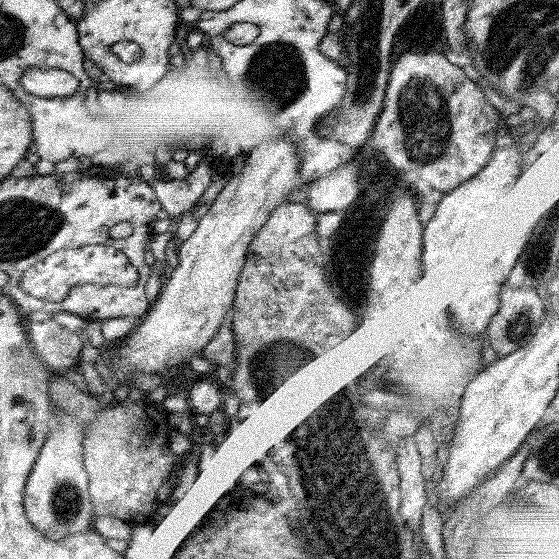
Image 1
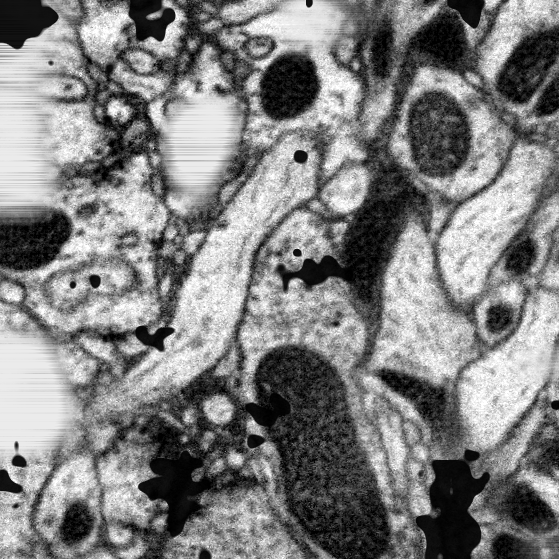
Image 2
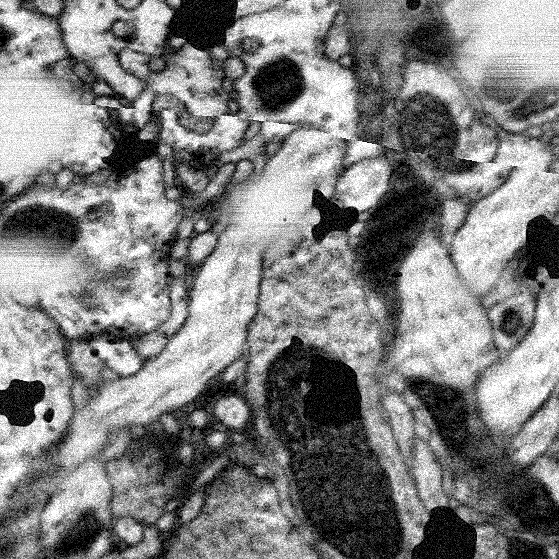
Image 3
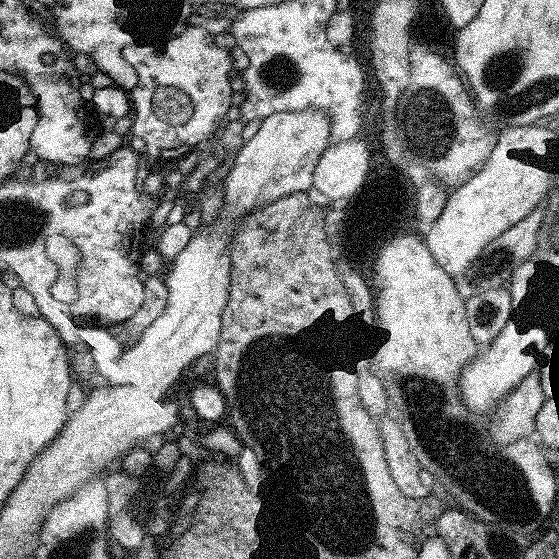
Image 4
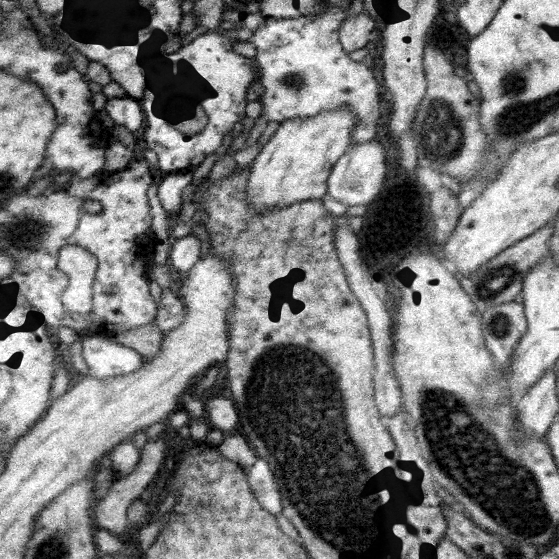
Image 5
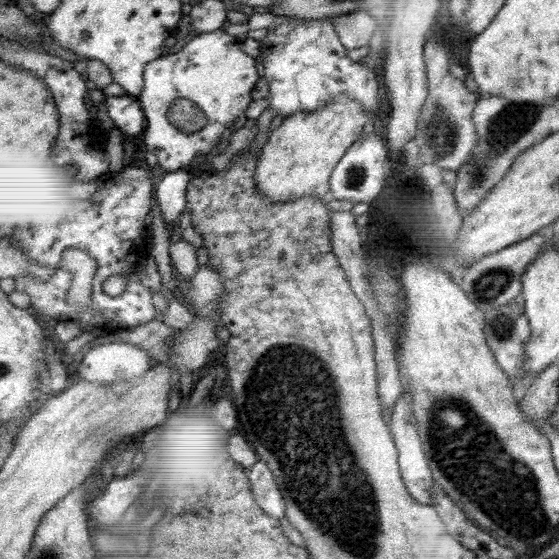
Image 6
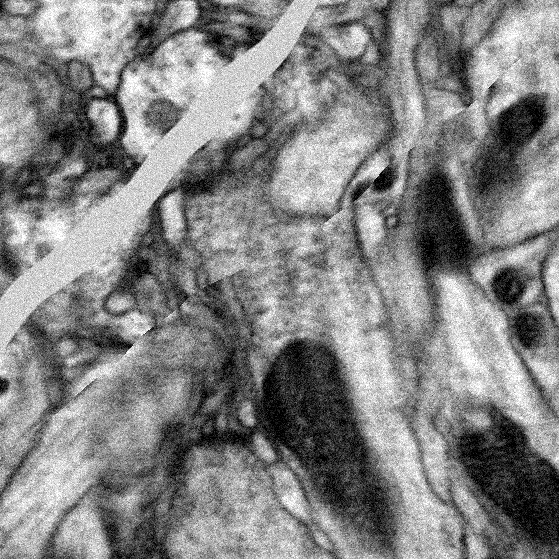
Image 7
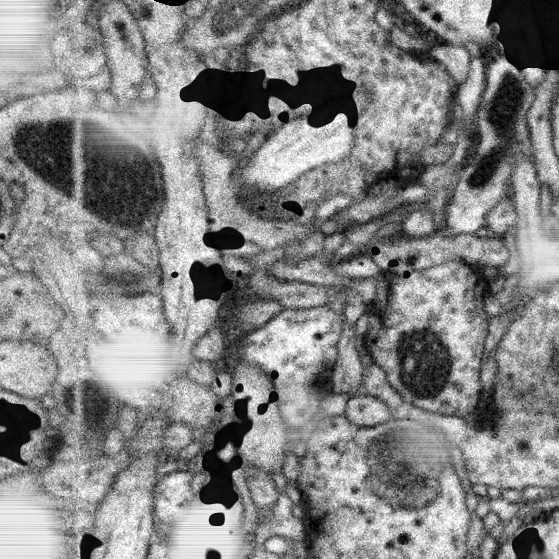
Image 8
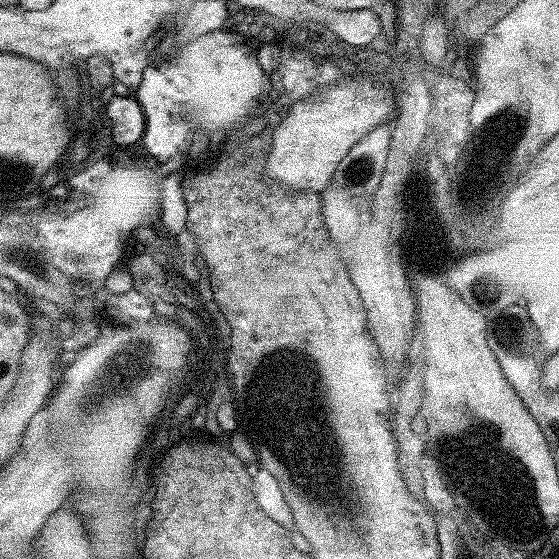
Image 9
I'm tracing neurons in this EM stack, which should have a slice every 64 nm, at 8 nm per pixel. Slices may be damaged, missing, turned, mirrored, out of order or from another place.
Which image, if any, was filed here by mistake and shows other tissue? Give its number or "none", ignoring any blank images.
8

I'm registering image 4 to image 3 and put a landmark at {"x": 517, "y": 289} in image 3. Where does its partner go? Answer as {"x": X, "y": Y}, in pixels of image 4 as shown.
{"x": 492, "y": 278}

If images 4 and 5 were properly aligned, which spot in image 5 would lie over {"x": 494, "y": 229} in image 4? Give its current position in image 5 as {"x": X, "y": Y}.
{"x": 506, "y": 239}

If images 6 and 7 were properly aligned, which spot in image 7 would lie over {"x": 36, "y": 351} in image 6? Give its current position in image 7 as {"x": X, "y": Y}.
{"x": 35, "y": 368}

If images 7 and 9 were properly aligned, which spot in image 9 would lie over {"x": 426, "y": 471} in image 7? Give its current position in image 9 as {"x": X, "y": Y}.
{"x": 402, "y": 471}

